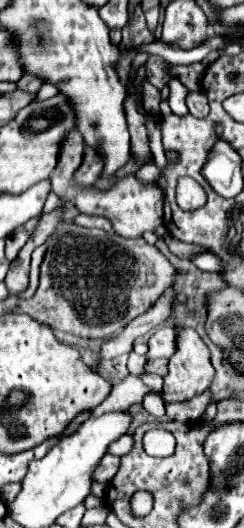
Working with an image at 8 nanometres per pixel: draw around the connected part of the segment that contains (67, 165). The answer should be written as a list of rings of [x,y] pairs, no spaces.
[[[72,132],[72,136],[68,136],[68,140],[64,140],[64,148],[60,152],[60,164],[56,166],[56,170],[50,176],[52,190],[60,200],[64,200],[64,204],[72,202],[82,214],[108,218],[114,226],[114,232],[122,238],[142,238],[144,232],[154,232],[162,224],[164,194],[158,184],[146,184],[146,182],[138,180],[134,174],[130,174],[130,176],[120,178],[114,188],[104,190],[104,192],[88,188],[88,186],[78,186],[74,180],[74,172],[82,164],[82,156],[84,156],[84,138],[80,136],[80,132]]]

